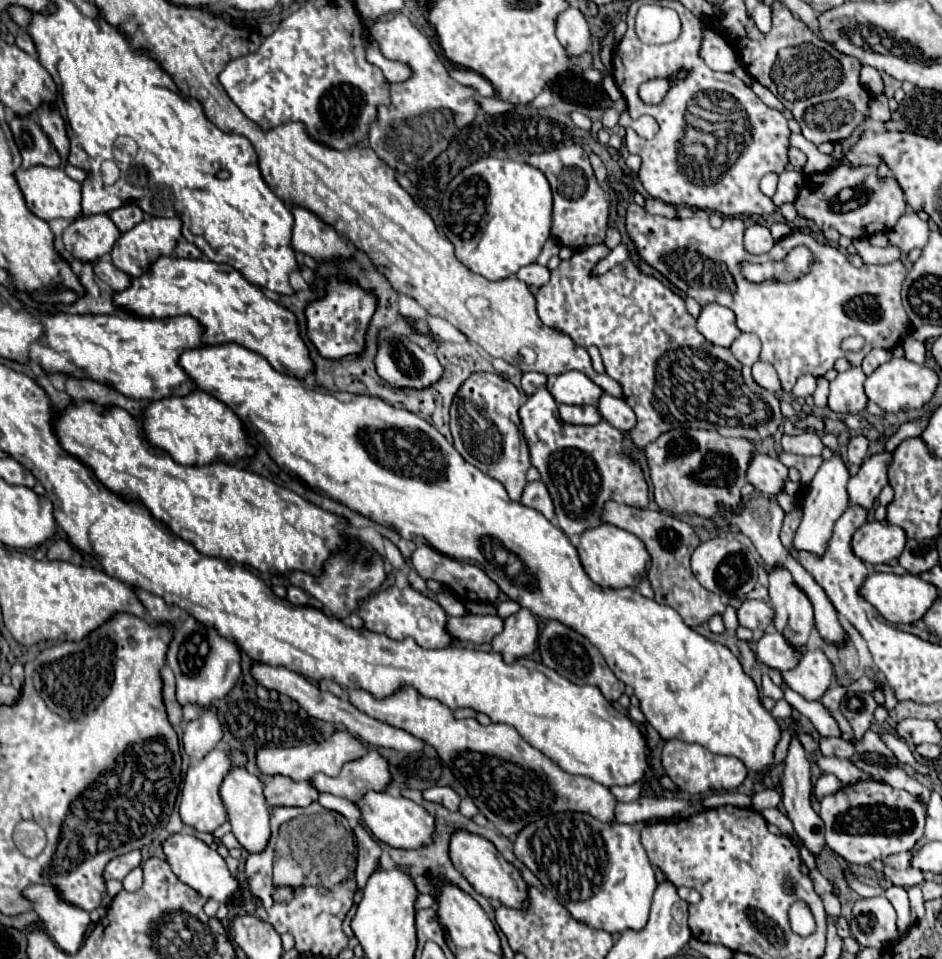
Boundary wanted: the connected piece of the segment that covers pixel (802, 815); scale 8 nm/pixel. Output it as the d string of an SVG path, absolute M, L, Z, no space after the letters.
M790 728L792 732L792 740L790 740L790 746L788 746L788 754L784 758L784 774L782 774L782 802L784 802L784 808L788 812L788 818L792 820L792 826L794 826L794 834L800 836L800 840L804 842L804 848L810 850L810 854L814 858L820 858L822 850L824 850L824 822L820 820L820 816L812 810L812 804L810 804L810 794L812 794L812 784L810 784L810 762L808 762L808 752L804 750L800 738L798 738L798 732L794 728Z

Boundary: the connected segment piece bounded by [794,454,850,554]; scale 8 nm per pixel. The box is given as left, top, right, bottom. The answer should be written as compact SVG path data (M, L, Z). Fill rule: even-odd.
M834 454L830 460L824 460L824 464L820 466L820 470L816 472L814 480L808 486L808 496L804 500L802 524L794 536L794 550L808 550L814 554L824 552L824 546L828 544L828 538L832 536L832 526L836 524L836 520L848 506L848 490L846 490L848 480L850 480L848 466L844 464L844 460L838 454Z

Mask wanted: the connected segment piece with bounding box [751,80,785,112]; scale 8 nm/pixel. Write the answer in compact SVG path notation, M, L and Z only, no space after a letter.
M753 80L751 84L751 89L768 107L783 112L785 108L783 103L774 94L772 94L767 88L762 86L756 80Z

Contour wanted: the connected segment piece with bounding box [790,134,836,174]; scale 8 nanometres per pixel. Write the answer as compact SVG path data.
M792 134L792 136L790 136L790 142L792 142L792 146L800 148L800 150L808 156L808 164L806 164L806 168L804 168L804 170L806 170L806 174L824 172L824 170L828 170L828 168L836 166L836 162L832 160L832 156L822 154L822 152L818 150L818 146L816 146L816 144L812 144L812 142L808 142L802 134Z

